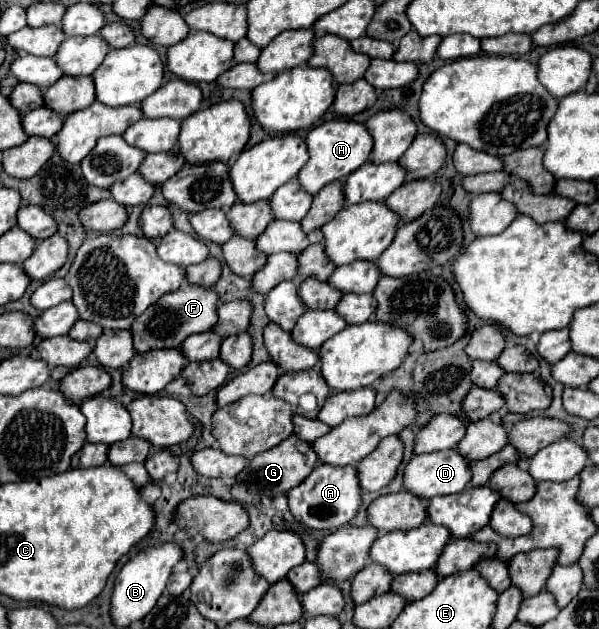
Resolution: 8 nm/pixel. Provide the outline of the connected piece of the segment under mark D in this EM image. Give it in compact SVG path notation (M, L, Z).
M455 448L413 456L403 470L403 490L423 500L463 492L469 480L469 462L463 460Z

